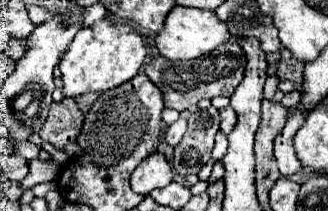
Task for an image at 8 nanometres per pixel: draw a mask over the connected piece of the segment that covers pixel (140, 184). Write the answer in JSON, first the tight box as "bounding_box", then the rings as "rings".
{"bounding_box":[131,151,173,195],"rings":[[[155,151],[149,157],[145,157],[141,165],[137,165],[137,169],[133,171],[131,189],[141,195],[149,195],[153,189],[161,185],[169,185],[171,179],[173,179],[173,171],[169,161],[165,159],[163,153]]]}

